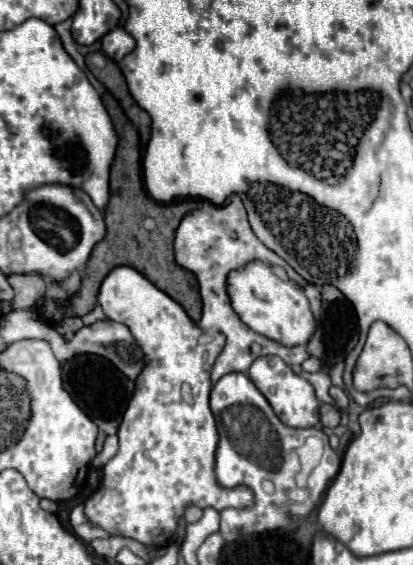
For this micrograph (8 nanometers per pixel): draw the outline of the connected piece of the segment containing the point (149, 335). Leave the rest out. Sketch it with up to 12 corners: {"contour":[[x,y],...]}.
{"contour":[[131,266],[97,302],[145,354],[87,520],[145,546],[215,478],[225,336]]}

